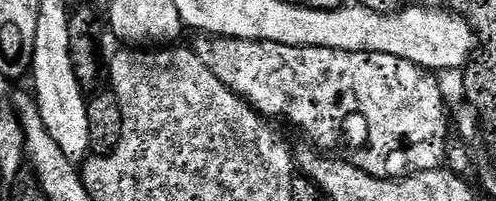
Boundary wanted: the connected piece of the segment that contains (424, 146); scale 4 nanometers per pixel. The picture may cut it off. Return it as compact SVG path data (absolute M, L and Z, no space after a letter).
M199 35L195 39L195 43L191 45L195 55L223 85L251 104L264 118L287 117L291 124L299 127L307 135L308 139L321 149L331 149L340 141L345 121L349 117L355 115L363 117L369 122L373 131L373 136L369 139L369 153L359 153L353 159L356 166L362 168L370 176L375 176L378 179L408 179L408 177L415 176L417 173L440 170L448 158L447 111L443 108L443 91L439 88L438 81L435 80L438 78L428 71L426 67L418 67L416 63L410 63L401 57L394 57L393 54L373 53L372 51L345 51L325 49L324 47L287 46L281 45L280 42L257 42L255 39L225 38L223 36Z

